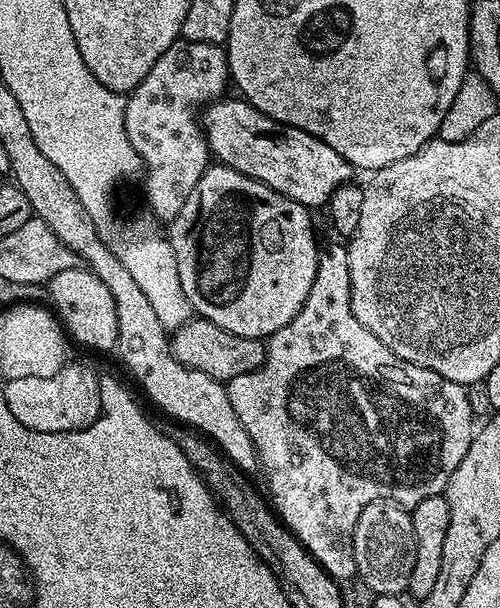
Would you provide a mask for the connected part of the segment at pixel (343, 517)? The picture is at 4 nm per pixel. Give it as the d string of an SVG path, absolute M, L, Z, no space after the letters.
M344 244L329 245L320 250L317 255L317 270L315 283L311 283L311 291L303 303L303 307L279 331L268 338L265 346L265 364L247 375L235 375L227 383L231 407L235 407L235 415L239 415L239 423L251 435L251 443L257 452L260 468L265 468L265 481L269 484L268 496L272 508L285 528L299 538L301 545L314 557L318 563L331 574L338 583L349 583L357 577L355 563L355 523L359 523L359 515L363 515L363 507L372 501L396 501L398 505L412 507L423 499L444 494L447 483L451 479L451 471L459 467L463 455L467 455L467 447L471 447L475 432L475 418L468 402L466 386L455 383L451 379L443 379L435 371L427 367L419 367L407 359L399 359L381 342L378 337L371 335L359 319L351 311L351 267L349 266L349 251Z

